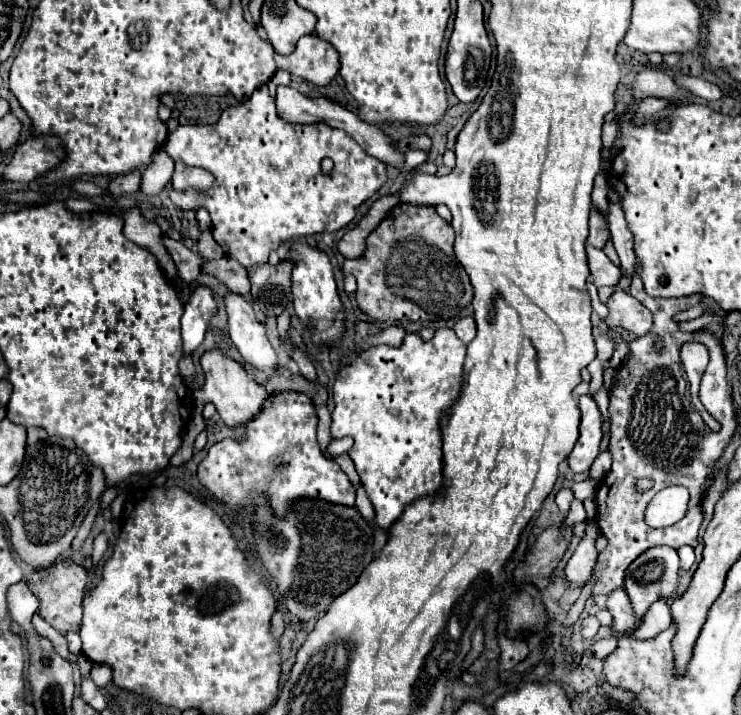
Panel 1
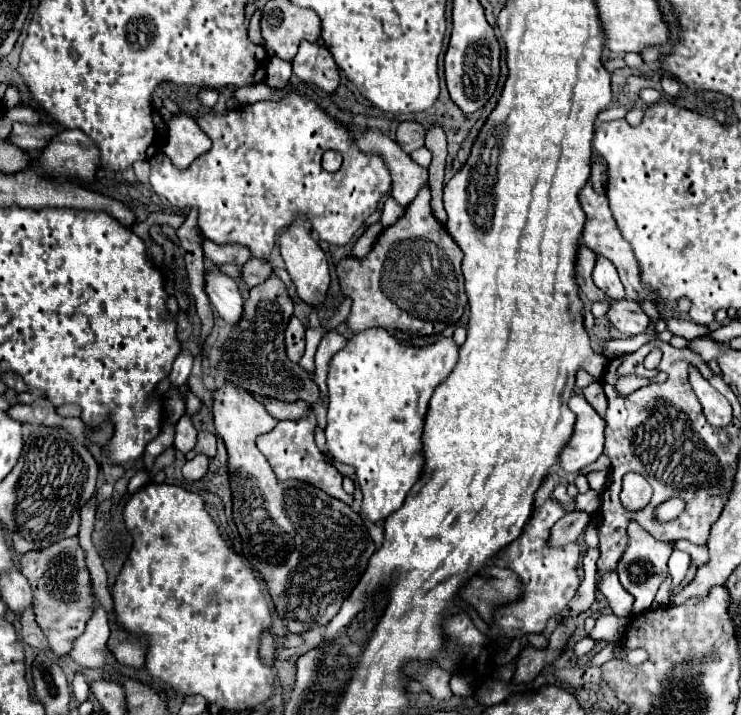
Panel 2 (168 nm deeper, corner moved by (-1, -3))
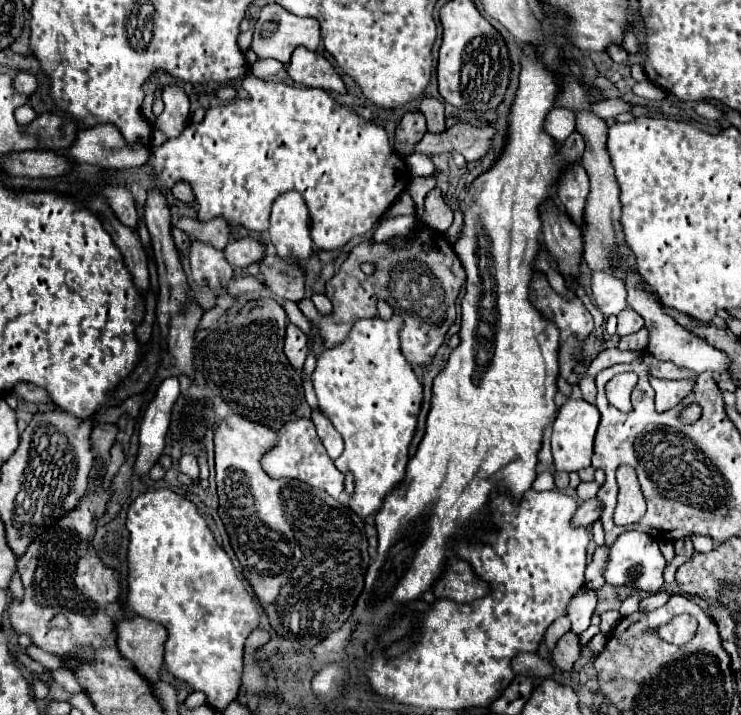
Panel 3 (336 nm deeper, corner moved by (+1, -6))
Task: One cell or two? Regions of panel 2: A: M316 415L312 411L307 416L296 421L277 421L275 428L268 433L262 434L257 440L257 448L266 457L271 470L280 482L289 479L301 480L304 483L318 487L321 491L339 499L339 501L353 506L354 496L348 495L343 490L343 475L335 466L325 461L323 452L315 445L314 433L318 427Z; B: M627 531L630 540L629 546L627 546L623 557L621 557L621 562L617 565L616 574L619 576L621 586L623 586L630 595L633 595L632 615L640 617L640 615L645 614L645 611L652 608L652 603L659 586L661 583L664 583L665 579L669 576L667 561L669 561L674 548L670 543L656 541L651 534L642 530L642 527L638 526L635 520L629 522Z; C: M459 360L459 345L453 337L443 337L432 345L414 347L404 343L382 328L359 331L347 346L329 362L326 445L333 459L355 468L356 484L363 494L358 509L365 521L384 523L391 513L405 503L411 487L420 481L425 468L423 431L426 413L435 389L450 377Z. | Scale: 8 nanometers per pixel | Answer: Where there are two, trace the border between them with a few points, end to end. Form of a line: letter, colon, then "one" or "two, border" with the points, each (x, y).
A: one
B: one
C: one

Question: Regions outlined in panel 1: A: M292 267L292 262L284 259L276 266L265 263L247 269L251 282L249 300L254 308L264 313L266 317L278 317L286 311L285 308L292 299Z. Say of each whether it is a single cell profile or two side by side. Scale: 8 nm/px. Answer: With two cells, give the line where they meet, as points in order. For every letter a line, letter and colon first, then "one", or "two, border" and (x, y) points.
A: one

